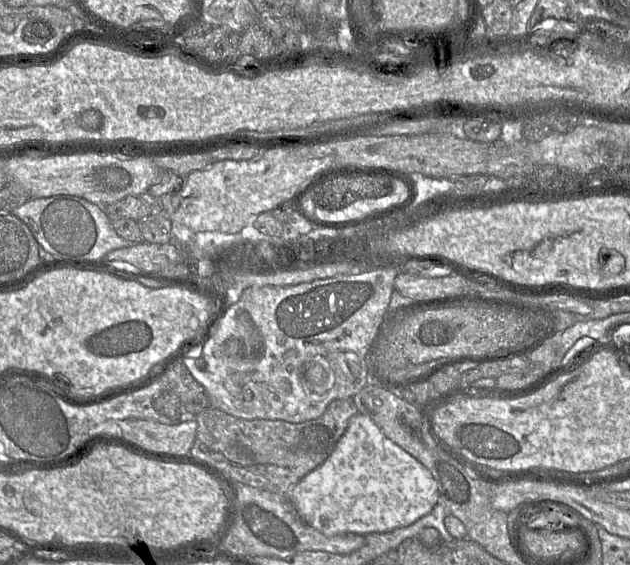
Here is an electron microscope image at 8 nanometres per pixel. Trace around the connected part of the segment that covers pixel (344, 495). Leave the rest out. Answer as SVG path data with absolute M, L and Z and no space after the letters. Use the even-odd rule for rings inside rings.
M357 413L326 460L286 496L303 522L328 537L347 533L368 535L407 527L430 513L438 501L438 487L421 463L388 439L368 416Z

